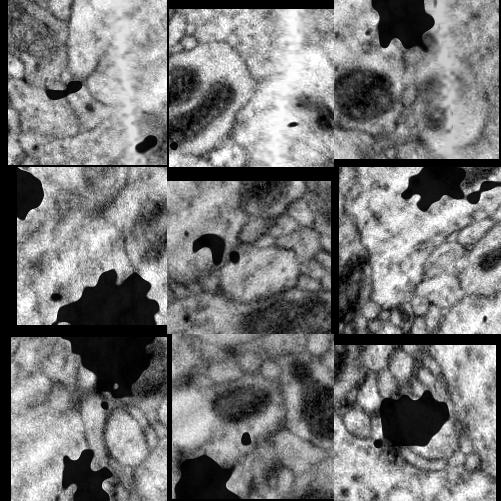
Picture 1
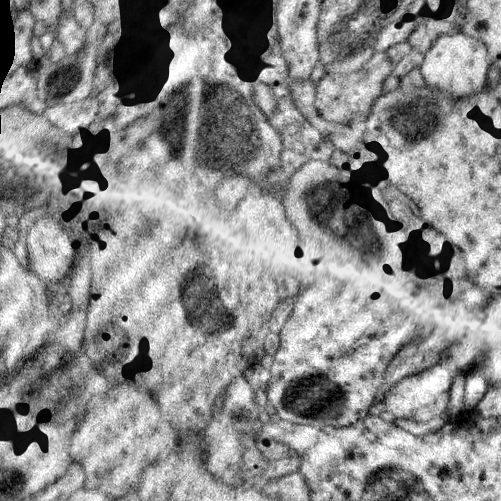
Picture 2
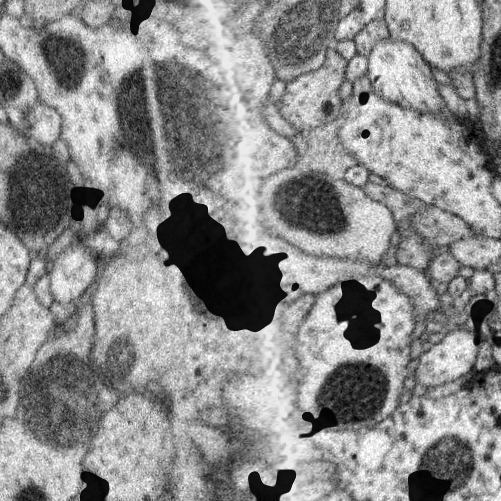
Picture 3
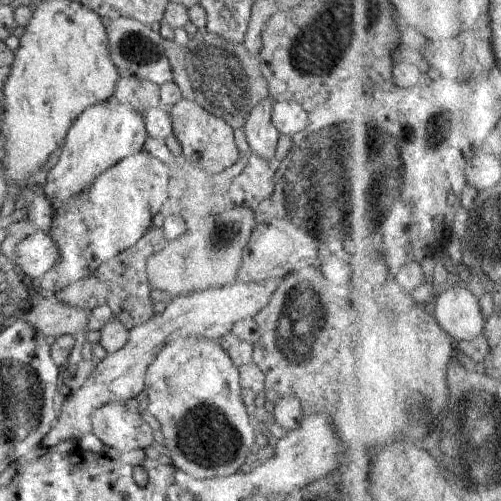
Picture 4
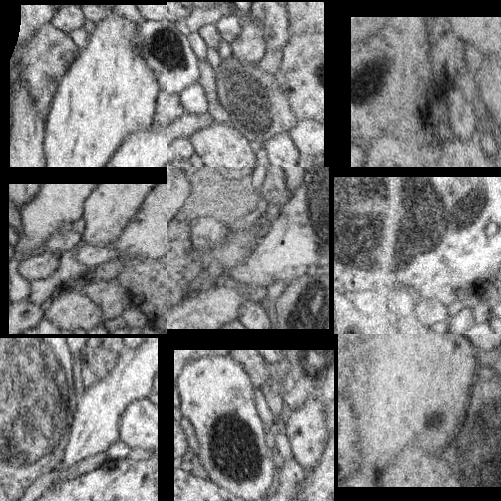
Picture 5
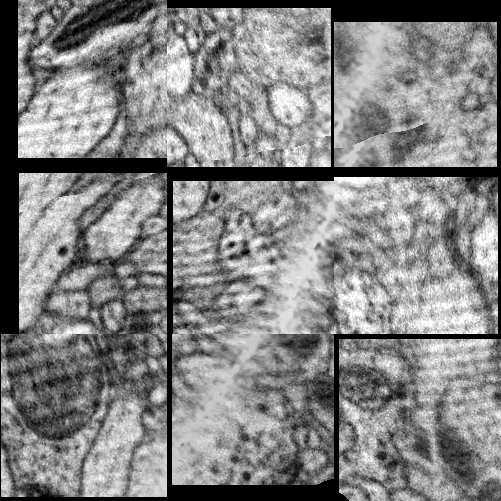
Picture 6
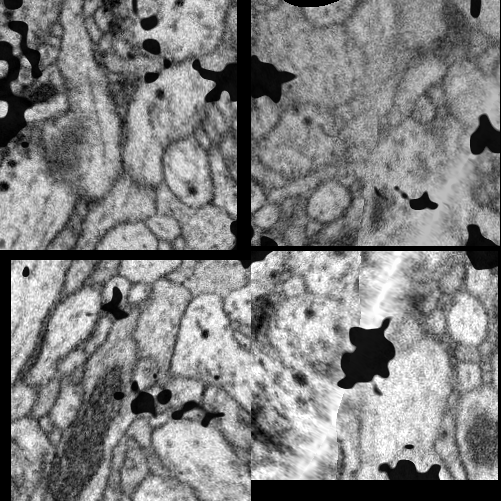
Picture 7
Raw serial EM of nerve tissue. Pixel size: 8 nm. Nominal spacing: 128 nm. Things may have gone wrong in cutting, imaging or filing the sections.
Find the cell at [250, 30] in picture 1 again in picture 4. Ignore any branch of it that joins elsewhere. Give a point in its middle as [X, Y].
[248, 189]

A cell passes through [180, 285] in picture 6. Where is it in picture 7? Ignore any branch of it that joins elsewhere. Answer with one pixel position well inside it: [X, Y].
[161, 316]

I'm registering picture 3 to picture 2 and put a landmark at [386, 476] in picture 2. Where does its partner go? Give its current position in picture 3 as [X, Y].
[436, 448]

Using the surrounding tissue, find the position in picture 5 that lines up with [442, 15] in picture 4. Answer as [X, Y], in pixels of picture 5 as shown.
[490, 35]

